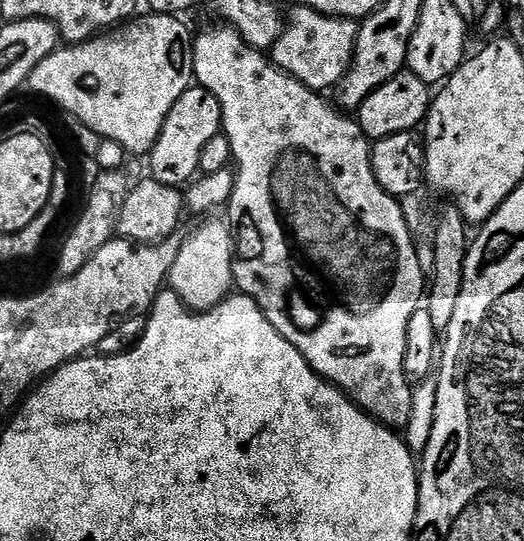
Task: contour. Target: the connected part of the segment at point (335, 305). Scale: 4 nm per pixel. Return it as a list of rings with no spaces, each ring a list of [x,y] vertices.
[[[216,24],[216,29],[207,29],[196,36],[193,41],[193,59],[195,60],[194,80],[198,88],[207,89],[217,95],[217,103],[221,103],[223,116],[222,133],[229,139],[229,147],[233,158],[235,186],[231,192],[229,210],[239,222],[234,222],[233,229],[237,234],[237,252],[233,267],[234,288],[242,296],[251,297],[257,307],[273,323],[273,327],[309,363],[311,370],[320,379],[334,385],[342,393],[347,394],[363,412],[375,418],[380,425],[396,431],[406,430],[409,415],[413,411],[412,382],[405,375],[405,331],[409,331],[409,319],[413,319],[413,311],[421,308],[425,301],[425,270],[419,262],[419,253],[415,250],[415,237],[407,226],[400,198],[389,195],[377,183],[377,175],[373,175],[371,162],[372,142],[361,131],[358,120],[346,112],[340,111],[330,100],[327,101],[322,92],[302,85],[296,77],[282,73],[271,62],[266,52],[247,45],[245,39],[232,25]]]

